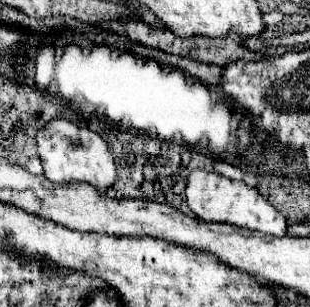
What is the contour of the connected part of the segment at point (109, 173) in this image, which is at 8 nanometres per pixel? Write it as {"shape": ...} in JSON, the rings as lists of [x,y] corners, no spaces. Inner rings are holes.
{"shape":[[[65,119],[49,121],[37,133],[37,153],[43,161],[43,175],[53,183],[85,181],[99,191],[105,191],[115,183],[115,163],[107,149],[107,143],[93,131],[81,129]]]}

